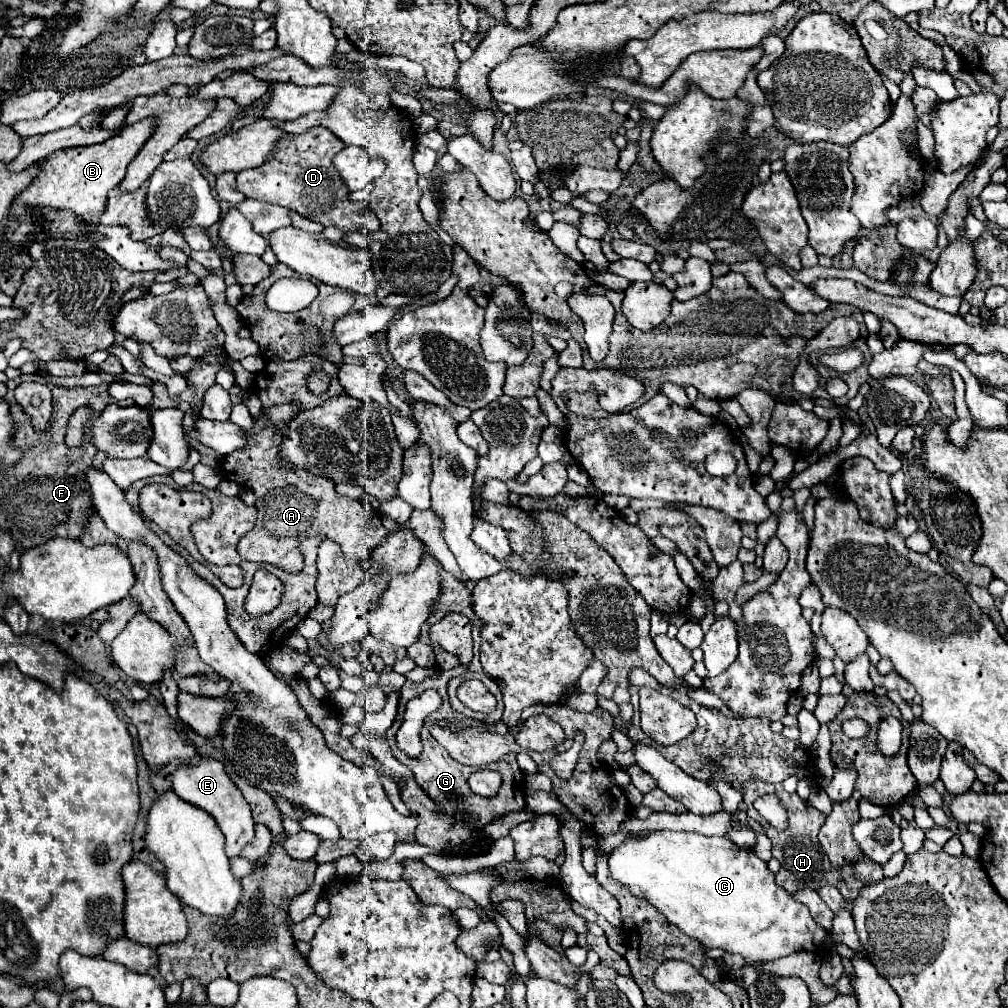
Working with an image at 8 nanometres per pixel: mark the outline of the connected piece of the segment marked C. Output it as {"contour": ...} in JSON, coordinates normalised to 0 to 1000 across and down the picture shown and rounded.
{"contour":[[[632,824],[628,830],[620,832],[616,838],[612,838],[606,848],[604,848],[604,862],[606,862],[606,868],[610,874],[618,876],[626,888],[630,888],[632,892],[638,892],[642,896],[646,896],[648,900],[652,900],[652,904],[656,908],[660,908],[660,912],[668,918],[672,918],[680,928],[695,934],[699,939],[715,939],[723,945],[733,945],[739,949],[741,955],[745,953],[767,953],[767,951],[773,951],[773,949],[779,949],[783,945],[789,945],[789,943],[814,943],[814,938],[816,938],[816,932],[820,930],[820,924],[814,922],[807,910],[803,908],[803,902],[785,892],[785,888],[775,882],[771,876],[769,876],[769,868],[761,862],[761,856],[755,854],[747,844],[737,844],[733,842],[723,830],[699,830],[695,826],[680,826],[680,824]]]}

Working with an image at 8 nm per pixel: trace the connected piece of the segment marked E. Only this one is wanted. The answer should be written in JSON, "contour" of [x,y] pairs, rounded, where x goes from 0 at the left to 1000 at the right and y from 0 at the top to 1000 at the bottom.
{"contour":[[[201,751],[199,759],[193,759],[193,761],[180,759],[180,761],[176,761],[176,765],[172,767],[172,785],[178,791],[182,791],[184,795],[203,803],[205,807],[209,807],[213,811],[215,818],[219,820],[219,824],[223,828],[225,850],[237,848],[239,842],[251,832],[253,814],[251,814],[251,809],[249,809],[249,801],[241,793],[235,779],[229,775],[229,771],[223,767],[219,755],[215,755],[211,751]]]}

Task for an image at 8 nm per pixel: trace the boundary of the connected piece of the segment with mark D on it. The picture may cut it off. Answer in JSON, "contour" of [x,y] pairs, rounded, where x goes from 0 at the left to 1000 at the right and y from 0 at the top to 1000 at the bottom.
{"contour":[[[311,126],[301,134],[285,134],[277,142],[277,150],[273,156],[253,168],[245,168],[235,172],[235,186],[243,195],[281,203],[285,207],[295,209],[309,219],[318,221],[320,225],[330,223],[338,229],[372,229],[376,225],[376,217],[364,199],[346,199],[346,188],[342,188],[334,168],[330,166],[330,156],[342,144],[338,138],[322,126]]]}

